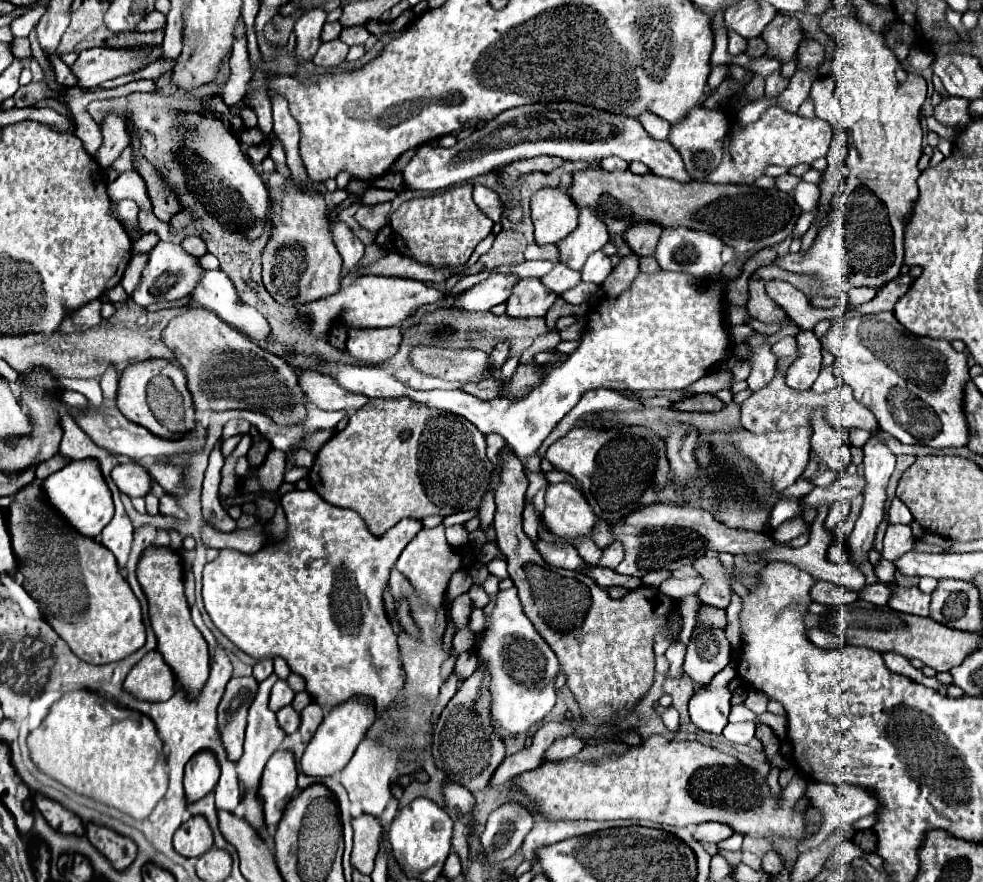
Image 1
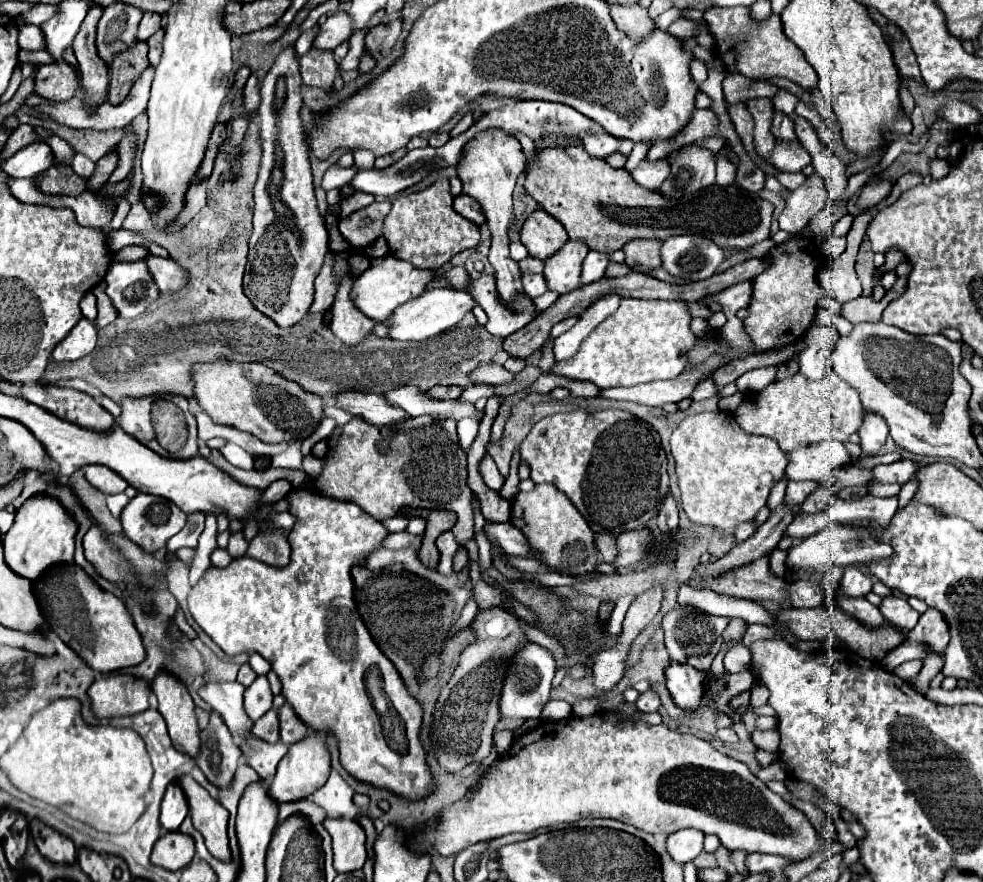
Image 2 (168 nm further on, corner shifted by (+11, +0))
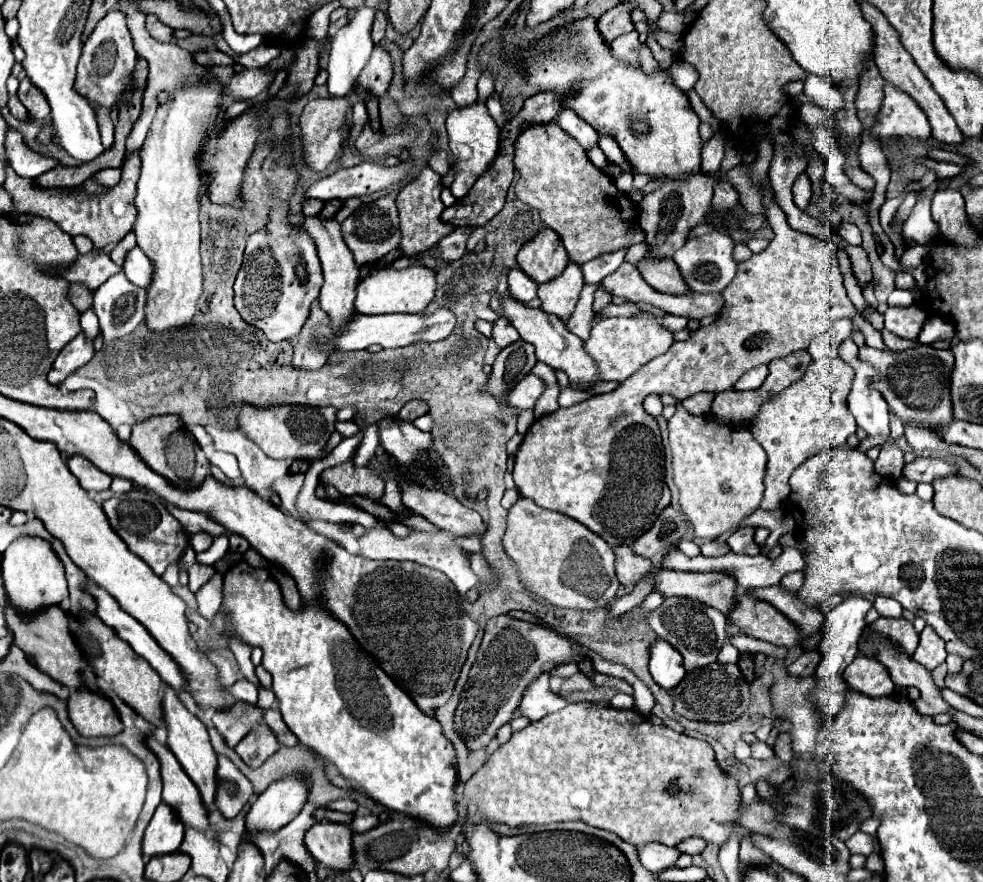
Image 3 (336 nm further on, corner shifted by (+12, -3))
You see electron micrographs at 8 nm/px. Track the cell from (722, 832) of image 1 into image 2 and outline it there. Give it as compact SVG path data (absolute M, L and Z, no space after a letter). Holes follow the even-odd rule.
M679 830L667 836L667 852L673 862L691 862L703 850L703 836L697 830Z

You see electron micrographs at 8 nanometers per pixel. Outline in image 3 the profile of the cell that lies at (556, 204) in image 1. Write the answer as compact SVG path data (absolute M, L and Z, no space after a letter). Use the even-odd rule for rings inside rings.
M544 227L540 233L524 243L516 257L517 264L536 283L546 283L558 277L568 265L568 255L556 231Z

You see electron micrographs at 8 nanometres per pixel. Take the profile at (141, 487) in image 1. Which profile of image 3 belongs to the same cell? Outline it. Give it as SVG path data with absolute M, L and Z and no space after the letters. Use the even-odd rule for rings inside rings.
M76 455L76 457L70 457L68 459L68 467L70 471L74 473L74 477L80 481L80 485L90 491L90 493L96 493L96 491L106 491L110 489L112 485L112 475L100 471L94 463L90 463L88 459Z

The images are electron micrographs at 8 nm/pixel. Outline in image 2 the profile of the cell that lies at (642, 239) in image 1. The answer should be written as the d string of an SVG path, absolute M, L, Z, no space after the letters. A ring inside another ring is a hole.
M631 240L623 246L625 264L635 270L649 274L655 268L661 268L661 242L659 240Z

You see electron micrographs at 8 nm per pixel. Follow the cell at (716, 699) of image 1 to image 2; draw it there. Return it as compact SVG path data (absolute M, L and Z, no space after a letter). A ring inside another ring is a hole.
M671 664L665 668L667 690L675 704L683 710L697 710L703 696L703 680L705 674L693 670L689 664Z

